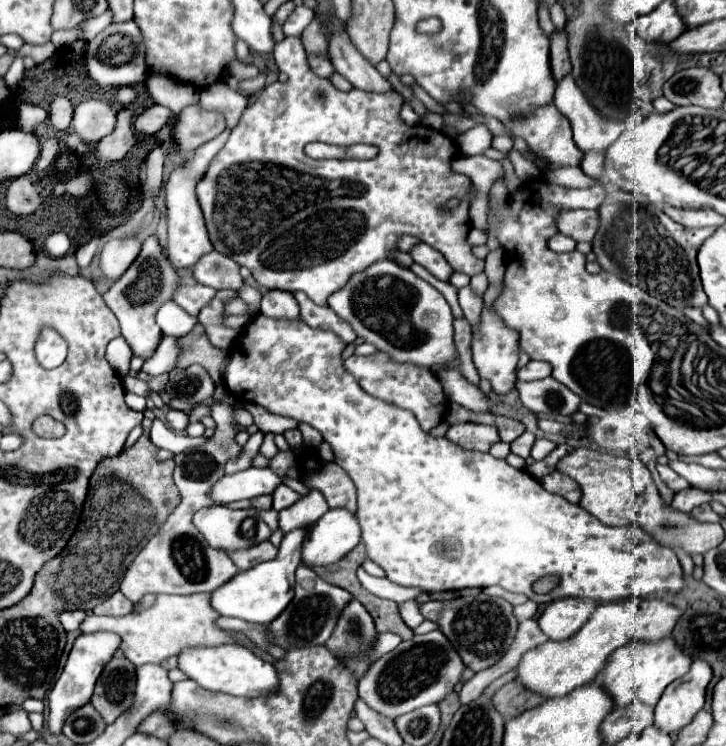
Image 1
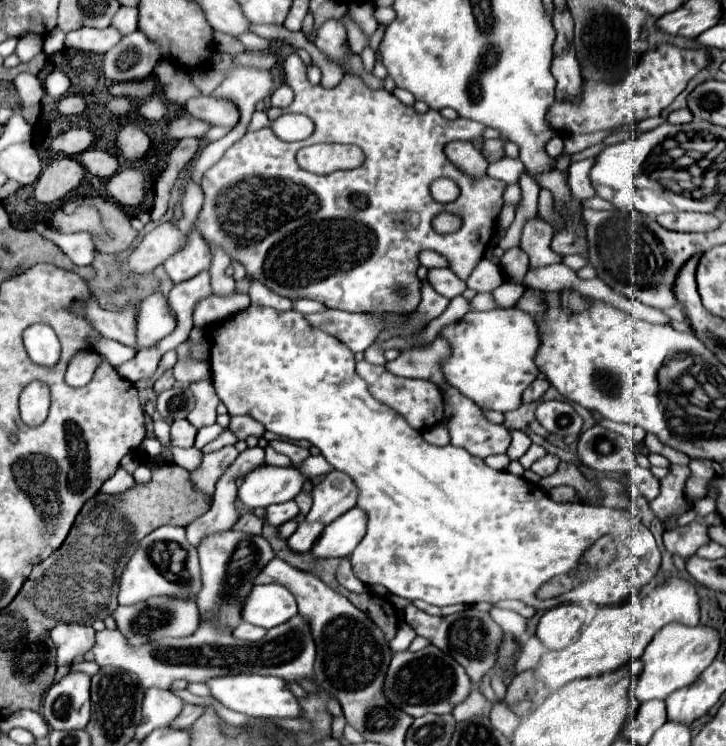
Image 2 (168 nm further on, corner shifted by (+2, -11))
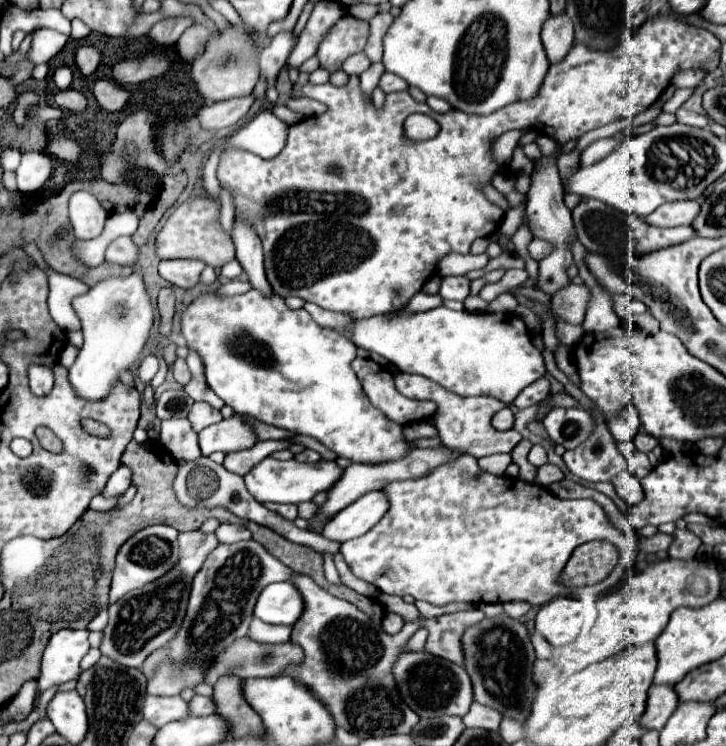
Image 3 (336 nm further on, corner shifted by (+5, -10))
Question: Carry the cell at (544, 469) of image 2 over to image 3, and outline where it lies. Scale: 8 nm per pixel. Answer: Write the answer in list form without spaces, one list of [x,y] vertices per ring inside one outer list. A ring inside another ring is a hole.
[[[551,463],[541,465],[539,471],[537,471],[537,485],[541,485],[541,487],[549,487],[551,483],[557,483],[561,479],[563,479],[561,469],[555,467],[555,465],[551,465]]]

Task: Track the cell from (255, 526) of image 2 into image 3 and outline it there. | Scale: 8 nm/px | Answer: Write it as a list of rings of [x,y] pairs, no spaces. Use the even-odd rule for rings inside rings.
[[[219,525],[215,537],[219,543],[237,543],[251,539],[251,531],[247,531],[243,525]]]

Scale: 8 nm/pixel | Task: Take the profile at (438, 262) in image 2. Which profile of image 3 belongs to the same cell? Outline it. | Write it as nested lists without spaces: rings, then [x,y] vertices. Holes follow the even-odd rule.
[[[445,255],[439,261],[439,273],[443,277],[447,275],[465,275],[471,269],[483,269],[487,265],[489,257],[483,255]]]

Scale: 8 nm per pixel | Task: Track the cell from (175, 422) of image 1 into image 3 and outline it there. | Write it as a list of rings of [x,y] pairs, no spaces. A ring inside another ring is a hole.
[[[189,419],[161,421],[159,441],[165,447],[165,451],[171,453],[175,459],[195,461],[201,457],[201,451],[197,445],[197,433],[191,429]]]

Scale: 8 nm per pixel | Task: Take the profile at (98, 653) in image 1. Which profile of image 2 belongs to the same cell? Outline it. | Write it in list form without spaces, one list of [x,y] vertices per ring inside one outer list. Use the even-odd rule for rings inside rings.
[[[68,672],[44,698],[44,718],[54,730],[86,728],[90,720],[90,674]]]

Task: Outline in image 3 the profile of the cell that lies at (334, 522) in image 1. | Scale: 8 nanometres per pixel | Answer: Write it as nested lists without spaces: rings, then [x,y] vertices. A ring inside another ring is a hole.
[[[369,491],[355,503],[347,505],[335,515],[323,529],[323,535],[331,541],[343,543],[367,533],[389,509],[387,495],[383,491]]]

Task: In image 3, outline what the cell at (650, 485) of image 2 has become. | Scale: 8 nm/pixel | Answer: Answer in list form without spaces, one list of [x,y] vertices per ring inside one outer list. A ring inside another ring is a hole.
[[[623,471],[621,475],[617,475],[611,483],[615,485],[615,489],[621,495],[621,499],[627,501],[627,505],[639,503],[639,499],[643,499],[643,491],[639,487],[639,479],[633,477],[629,471]]]

